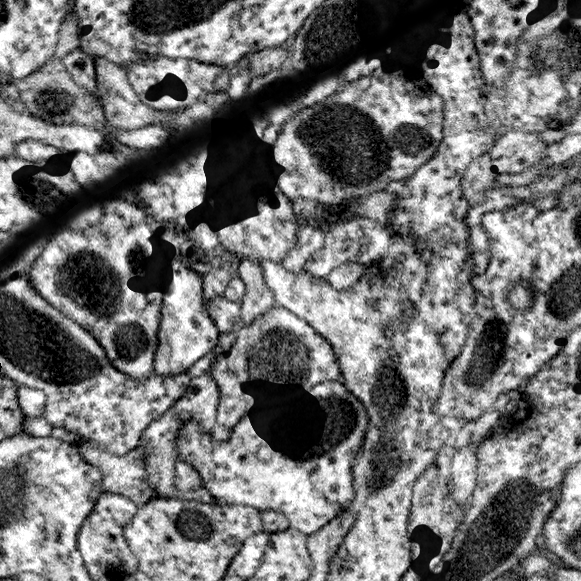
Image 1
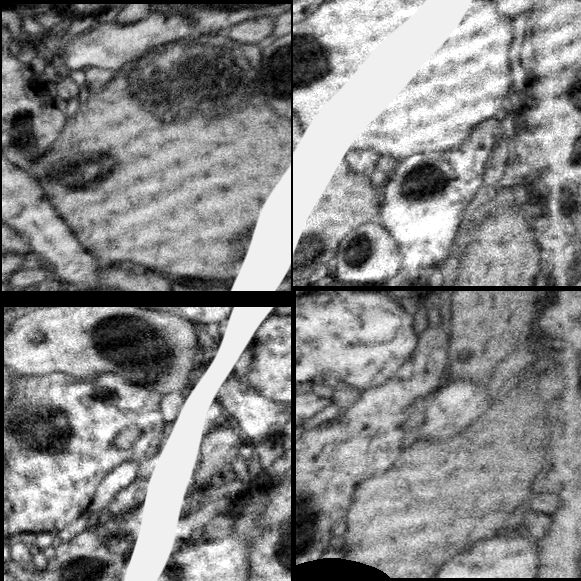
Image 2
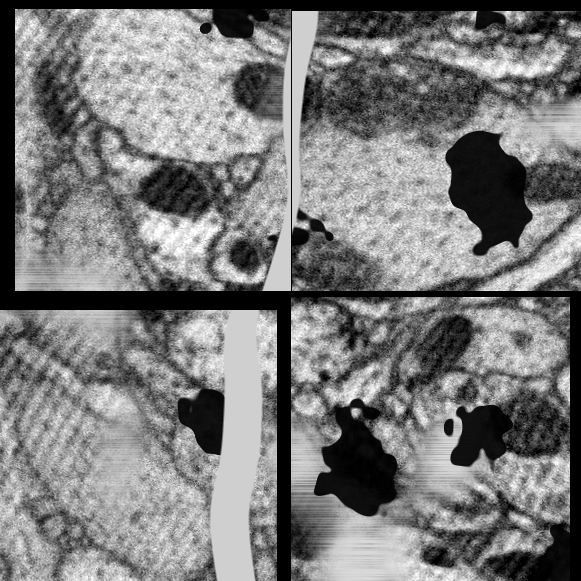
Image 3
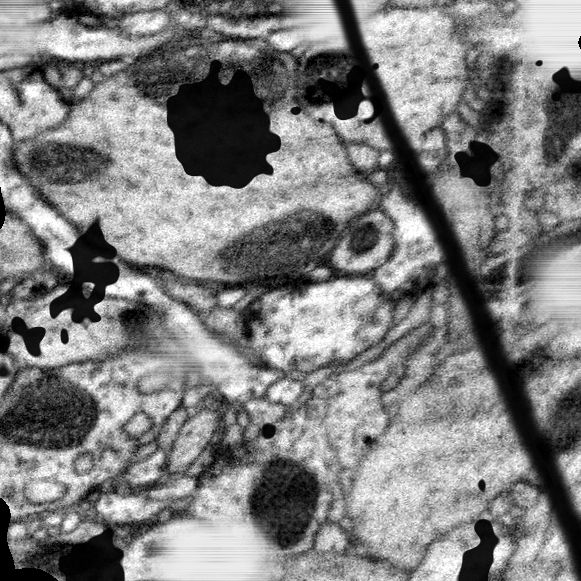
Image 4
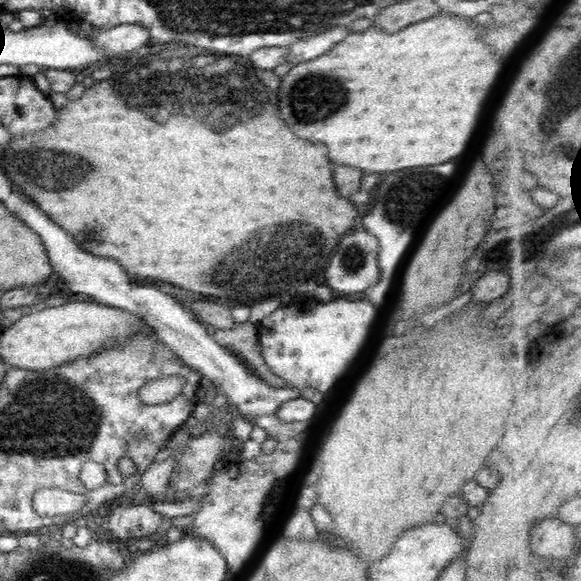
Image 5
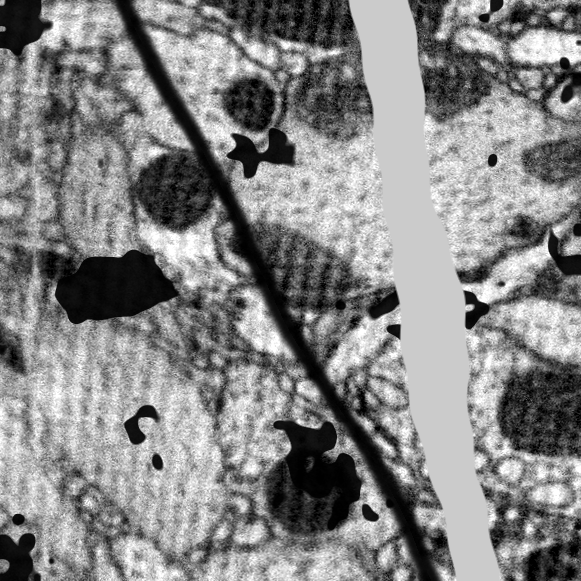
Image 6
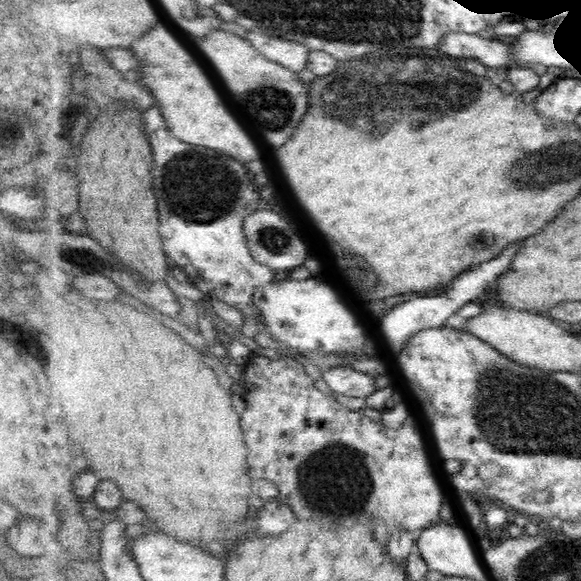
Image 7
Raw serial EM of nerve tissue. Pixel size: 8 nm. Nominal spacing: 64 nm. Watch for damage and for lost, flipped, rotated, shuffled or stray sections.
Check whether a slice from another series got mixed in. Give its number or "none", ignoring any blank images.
1

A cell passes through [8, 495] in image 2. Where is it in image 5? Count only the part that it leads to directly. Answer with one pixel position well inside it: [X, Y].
[43, 422]

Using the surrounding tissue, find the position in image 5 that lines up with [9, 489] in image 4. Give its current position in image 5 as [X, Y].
[20, 500]

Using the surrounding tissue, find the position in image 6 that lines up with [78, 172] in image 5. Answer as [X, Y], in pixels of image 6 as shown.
[527, 165]

